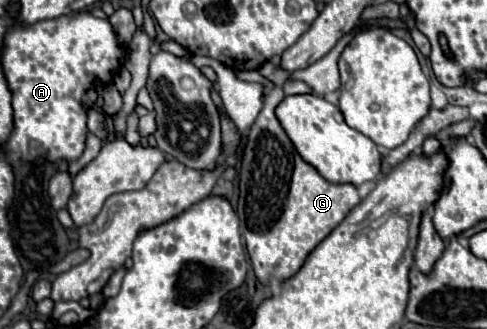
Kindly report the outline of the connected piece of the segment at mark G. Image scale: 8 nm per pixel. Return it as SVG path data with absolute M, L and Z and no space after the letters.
M271 86L263 112L259 112L255 124L249 128L247 142L241 152L241 168L239 168L239 202L237 202L237 216L239 216L239 228L245 238L247 254L251 258L255 276L267 284L269 278L287 280L287 276L293 276L301 266L303 260L309 256L309 252L361 202L357 188L353 184L333 184L325 180L311 164L307 164L295 146L291 144L289 136L281 128L275 108L285 98L285 92L281 86Z

